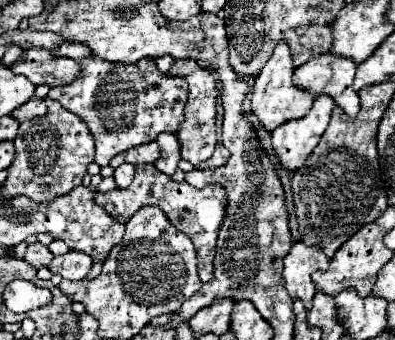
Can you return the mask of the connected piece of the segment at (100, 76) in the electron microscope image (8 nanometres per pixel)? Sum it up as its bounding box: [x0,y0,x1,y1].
[49,59,189,167]

